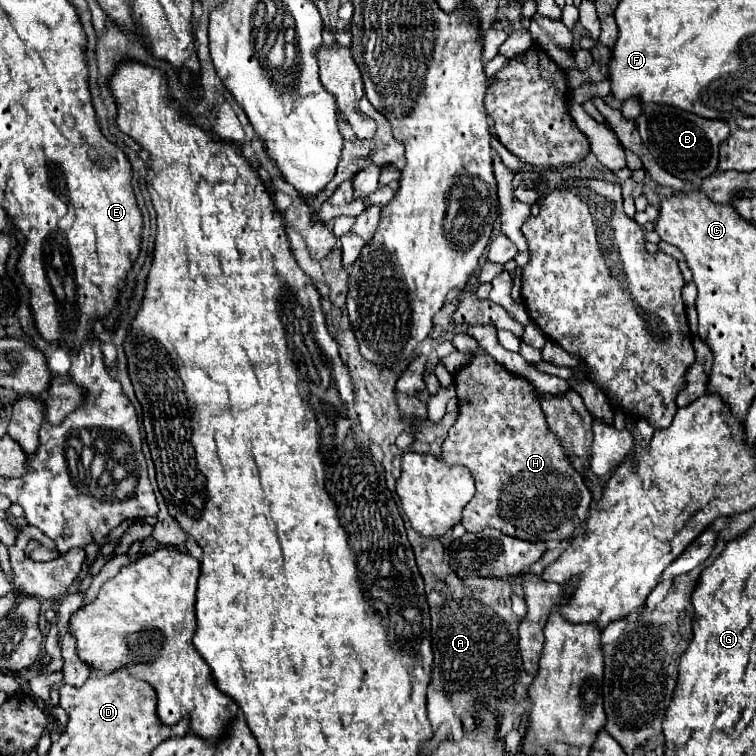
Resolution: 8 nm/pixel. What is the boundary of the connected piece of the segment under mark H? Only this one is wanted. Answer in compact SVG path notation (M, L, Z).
M478 348L472 358L468 360L466 366L462 366L460 370L456 370L454 374L454 386L456 386L456 394L458 394L458 420L456 424L448 430L448 436L442 444L442 460L446 464L460 464L464 468L470 470L474 482L476 482L476 494L474 498L466 504L464 508L464 516L462 516L462 526L466 528L466 532L482 532L486 528L496 528L508 536L514 536L514 538L520 538L520 540L532 540L532 542L550 542L550 540L566 540L570 538L576 528L586 520L588 512L590 512L590 504L592 504L592 492L590 488L586 486L584 478L570 466L568 460L564 460L562 456L562 448L558 444L558 438L548 430L548 424L546 424L546 416L540 408L540 396L534 394L534 386L528 382L528 380L522 380L520 376L508 372L500 362L496 362L490 354L486 354L482 348Z

